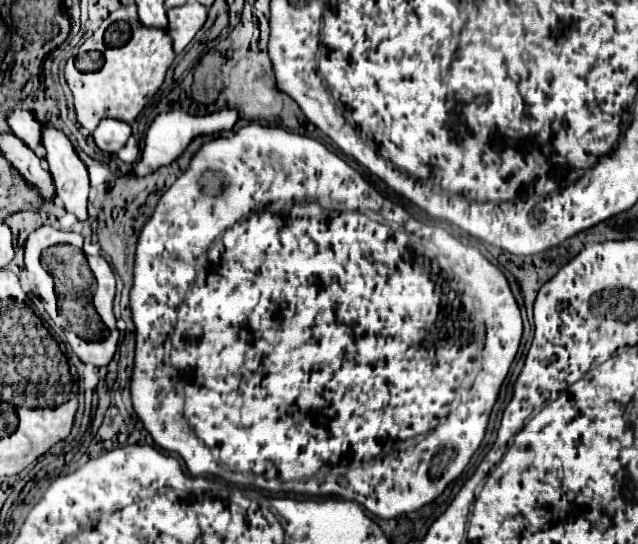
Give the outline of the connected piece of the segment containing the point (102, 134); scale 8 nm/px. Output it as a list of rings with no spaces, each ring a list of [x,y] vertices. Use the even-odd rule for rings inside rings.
[[[104,118],[92,136],[100,150],[112,154],[112,152],[118,152],[126,144],[130,134],[132,134],[132,130],[126,122],[114,120],[114,118]]]

